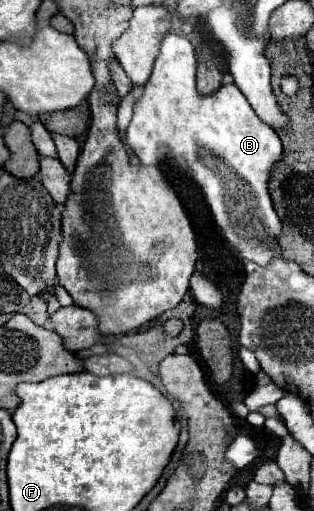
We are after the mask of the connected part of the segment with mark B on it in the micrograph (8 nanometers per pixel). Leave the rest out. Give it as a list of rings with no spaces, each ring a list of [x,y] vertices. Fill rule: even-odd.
[[[174,32],[164,36],[160,54],[154,62],[152,76],[146,82],[142,98],[134,104],[134,116],[126,132],[126,142],[144,166],[156,166],[164,160],[174,160],[182,166],[182,170],[200,186],[222,236],[242,260],[252,260],[264,266],[278,256],[276,240],[282,230],[282,224],[272,206],[268,180],[274,166],[282,160],[280,136],[256,116],[256,112],[252,110],[240,88],[236,88],[236,84],[220,86],[218,92],[212,92],[210,96],[198,94],[196,54],[188,38]]]

